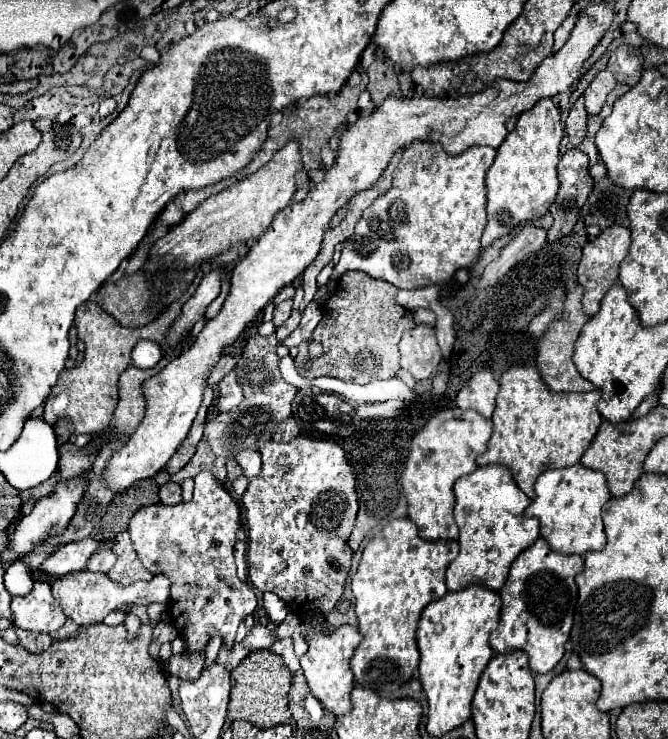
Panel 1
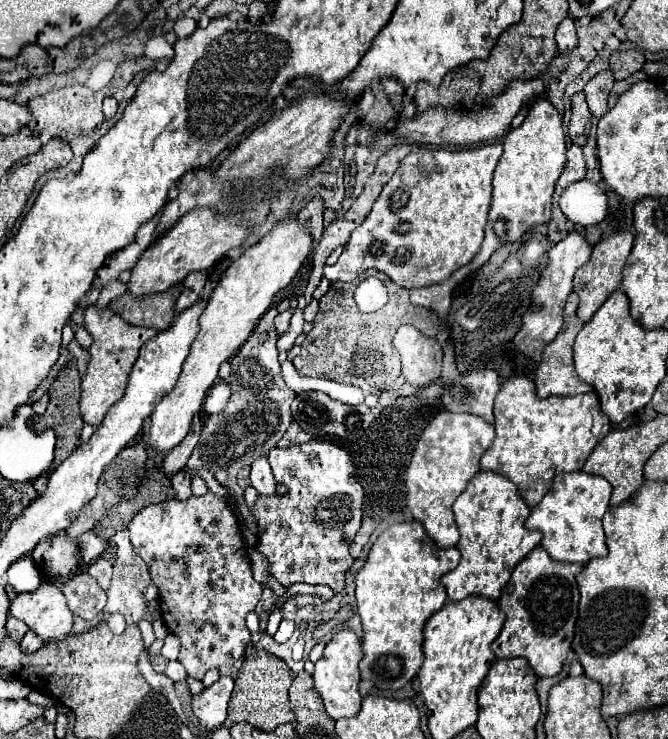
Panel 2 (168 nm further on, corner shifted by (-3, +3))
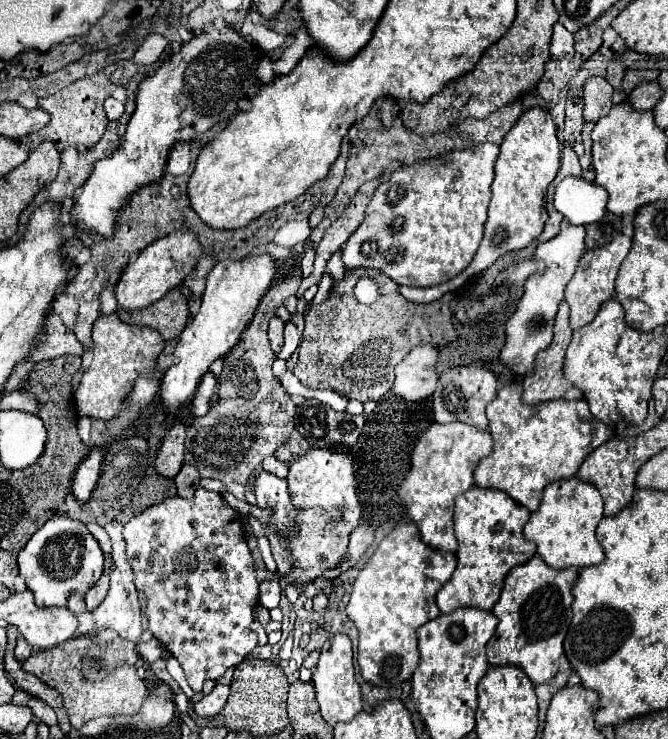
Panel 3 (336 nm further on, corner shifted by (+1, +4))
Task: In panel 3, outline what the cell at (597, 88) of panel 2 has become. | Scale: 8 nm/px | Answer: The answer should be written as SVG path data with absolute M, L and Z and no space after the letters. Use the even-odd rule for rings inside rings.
M591 77L583 85L583 101L585 101L585 121L597 123L599 117L607 115L611 109L611 93L613 87L605 77Z

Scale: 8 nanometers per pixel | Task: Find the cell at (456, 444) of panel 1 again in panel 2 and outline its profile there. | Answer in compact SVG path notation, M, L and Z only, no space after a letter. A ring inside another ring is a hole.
M441 410L423 430L413 460L405 472L407 508L421 522L429 538L439 548L451 548L459 542L459 530L453 518L453 502L465 490L467 482L479 472L479 460L491 446L495 430L483 418L473 414L451 414Z

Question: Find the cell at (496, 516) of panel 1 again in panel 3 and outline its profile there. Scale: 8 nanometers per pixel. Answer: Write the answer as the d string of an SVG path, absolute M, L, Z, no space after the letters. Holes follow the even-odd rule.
M473 485L455 499L455 537L459 541L457 549L457 569L451 579L437 591L437 605L441 613L451 613L457 607L479 607L491 611L499 599L505 575L515 567L525 563L535 553L535 543L523 537L523 525L527 523L531 511L519 505L501 489L485 489Z

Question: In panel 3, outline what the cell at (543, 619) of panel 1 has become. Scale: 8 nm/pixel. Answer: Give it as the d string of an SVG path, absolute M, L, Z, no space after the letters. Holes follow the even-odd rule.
M535 553L527 563L513 567L505 577L505 585L493 613L499 617L497 631L487 643L487 661L491 665L517 665L535 683L547 683L559 669L563 639L571 623L571 587L579 569L553 569Z

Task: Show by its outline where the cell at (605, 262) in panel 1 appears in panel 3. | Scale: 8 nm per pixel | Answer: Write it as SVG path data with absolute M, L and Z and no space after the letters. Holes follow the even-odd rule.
M617 235L611 243L603 245L603 247L595 247L583 253L577 271L573 275L573 279L567 283L565 287L565 301L571 307L571 327L573 329L581 329L583 325L591 323L593 317L597 315L599 307L613 297L615 291L615 277L619 271L621 261L627 257L631 247L631 239L627 235Z

